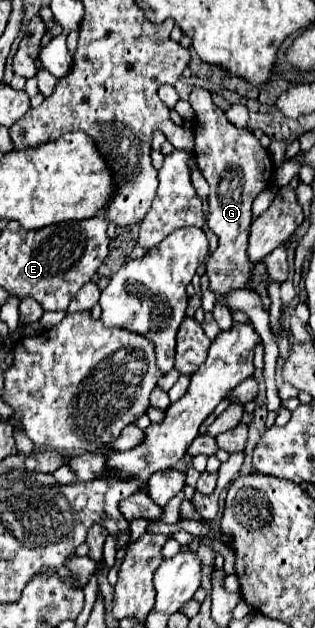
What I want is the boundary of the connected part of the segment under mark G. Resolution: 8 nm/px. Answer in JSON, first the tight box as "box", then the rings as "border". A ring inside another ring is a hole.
{"box":[188,87,288,311],"border":[[[194,87],[188,101],[196,113],[194,119],[202,121],[198,131],[206,135],[206,145],[204,145],[204,139],[198,139],[194,157],[198,161],[198,167],[202,171],[204,179],[210,185],[206,225],[218,235],[218,249],[212,251],[212,255],[206,263],[206,271],[210,277],[210,289],[216,293],[230,293],[230,291],[238,291],[238,289],[254,291],[260,295],[262,307],[268,311],[272,305],[272,301],[268,297],[268,283],[272,283],[272,281],[284,283],[288,277],[287,249],[282,245],[270,253],[266,259],[262,259],[262,263],[266,265],[268,281],[254,283],[254,285],[252,285],[254,263],[250,263],[246,249],[248,249],[248,235],[250,235],[250,225],[252,225],[252,201],[256,199],[256,195],[260,191],[264,191],[266,181],[272,177],[272,169],[274,169],[272,159],[250,129],[238,129],[226,119],[224,111],[214,105],[210,91]],[[230,169],[236,169],[240,179],[230,183],[228,191],[224,193],[226,185],[220,187],[220,179],[222,179],[224,171],[230,171]]]}

